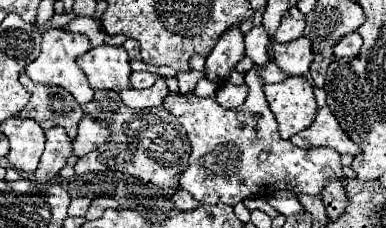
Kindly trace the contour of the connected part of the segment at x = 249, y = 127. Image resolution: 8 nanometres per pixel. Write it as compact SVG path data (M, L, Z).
M256 65L245 74L244 81L248 86L248 99L244 101L244 105L236 111L224 109L216 103L216 97L198 97L194 93L176 93L176 95L168 95L164 99L164 107L168 109L168 113L172 113L178 123L186 129L188 141L192 145L192 153L190 153L190 165L188 169L182 173L180 177L180 187L188 193L194 195L196 201L200 203L224 203L234 207L236 203L248 199L248 197L268 197L274 191L292 191L292 193L304 193L304 195L320 195L324 185L332 179L340 179L346 181L344 173L342 173L342 163L340 163L340 153L336 153L334 149L328 147L312 147L312 149L300 149L294 143L286 141L280 137L278 133L278 125L276 119L266 103L264 97L264 81L260 81L256 69L260 69L260 65Z

